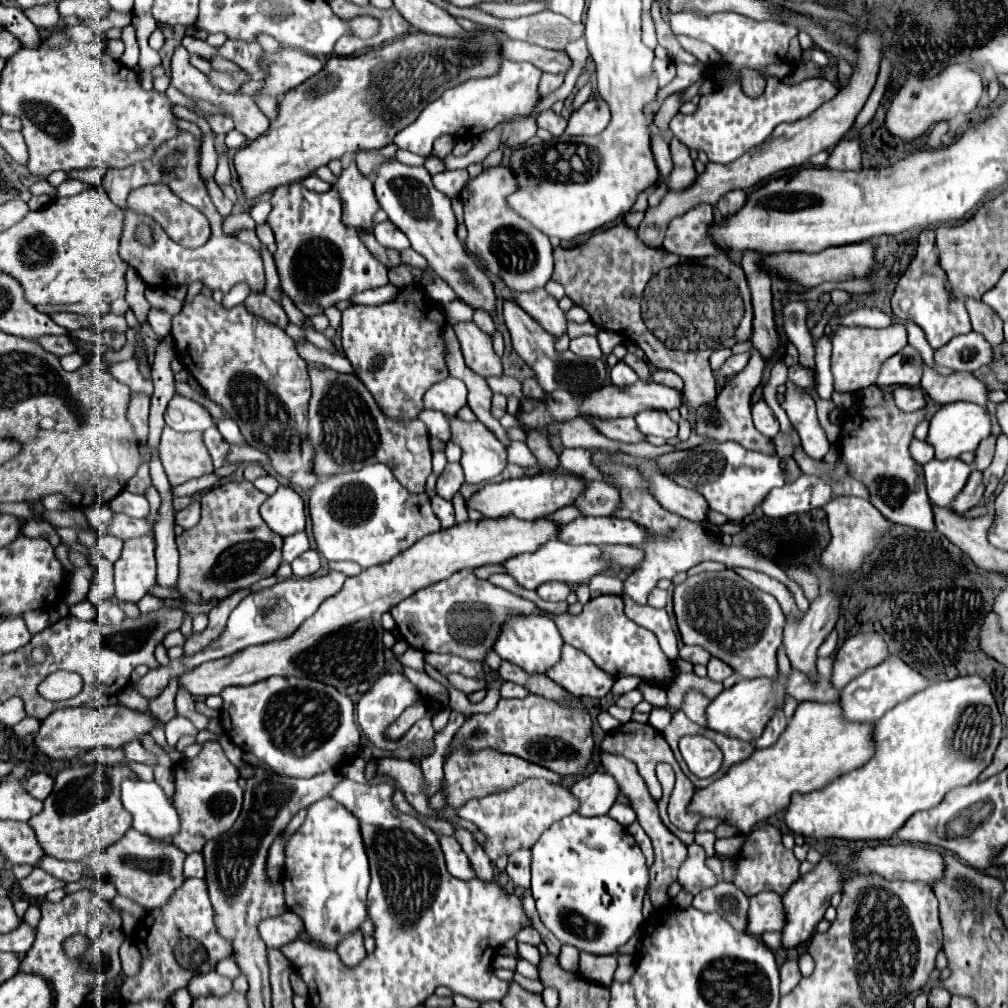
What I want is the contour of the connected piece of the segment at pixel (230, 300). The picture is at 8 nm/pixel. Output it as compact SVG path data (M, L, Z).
M242 282L242 284L236 284L228 294L224 294L224 306L226 306L226 308L238 306L238 304L242 304L248 296L250 296L250 294L248 294L248 286L244 286L244 282Z

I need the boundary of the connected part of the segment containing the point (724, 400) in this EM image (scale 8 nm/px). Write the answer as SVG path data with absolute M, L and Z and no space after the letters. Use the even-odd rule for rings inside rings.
M752 350L752 358L748 362L748 366L734 378L730 378L722 392L716 396L716 400L712 404L708 404L706 408L696 408L696 434L704 436L708 440L716 440L716 442L728 442L728 440L736 440L740 442L744 448L748 450L760 450L762 454L776 454L772 448L772 440L764 438L764 434L760 434L754 424L752 424L752 414L750 414L750 398L754 394L754 390L760 386L762 382L762 372L764 372L764 360L760 358L758 350Z

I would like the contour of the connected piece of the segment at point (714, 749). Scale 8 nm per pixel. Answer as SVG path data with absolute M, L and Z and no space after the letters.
M705 736L681 738L679 749L690 772L694 772L698 778L708 778L708 776L716 774L718 768L722 766L721 750Z

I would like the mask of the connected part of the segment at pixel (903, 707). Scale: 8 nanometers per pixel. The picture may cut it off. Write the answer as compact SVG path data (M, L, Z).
M960 676L930 684L912 698L888 710L874 722L874 756L858 770L852 770L824 790L812 794L794 794L784 812L786 826L806 838L840 838L840 840L888 840L904 822L920 810L930 810L958 786L976 782L980 772L992 762L992 756L1002 738L1002 718L996 708L988 684L980 676Z

